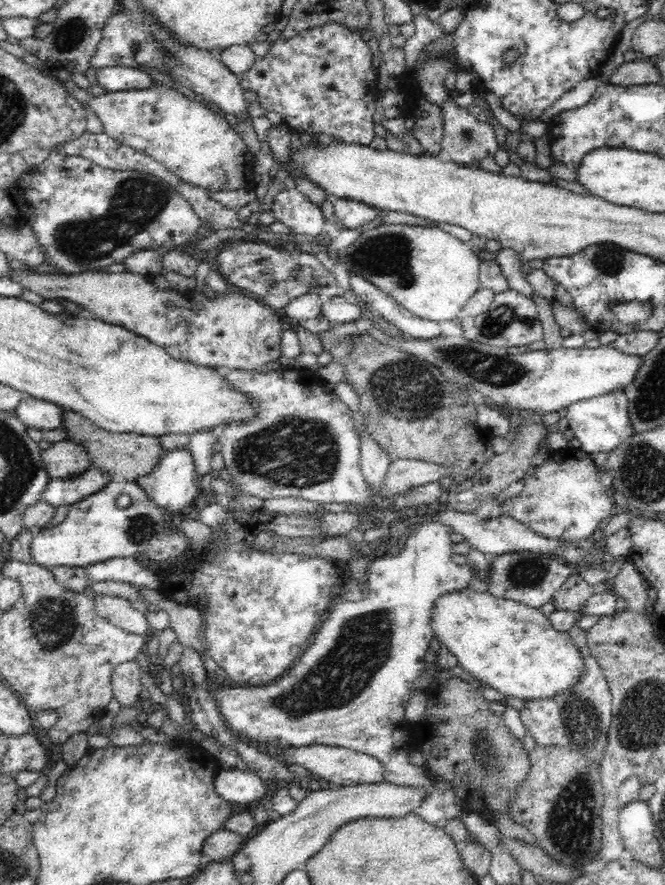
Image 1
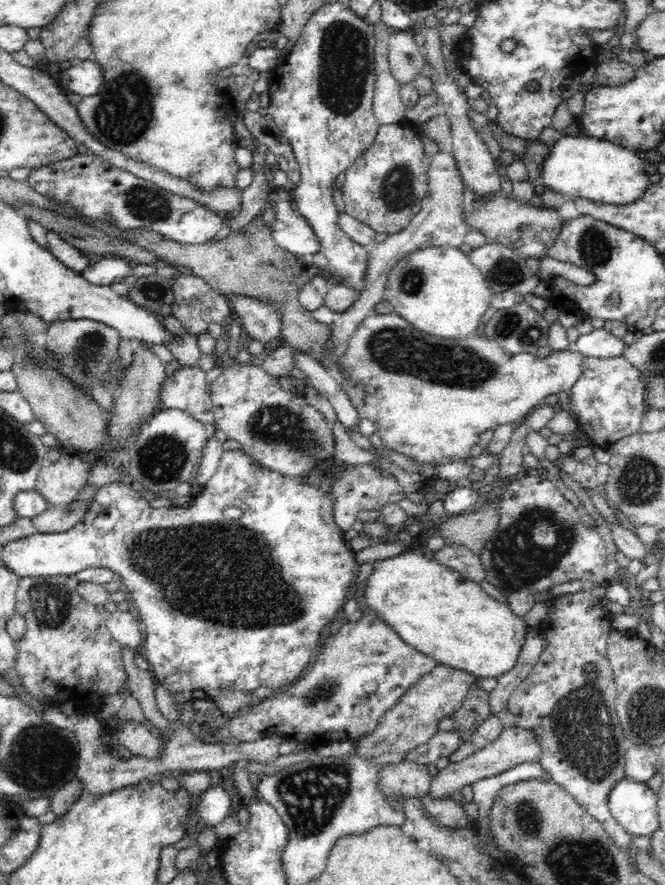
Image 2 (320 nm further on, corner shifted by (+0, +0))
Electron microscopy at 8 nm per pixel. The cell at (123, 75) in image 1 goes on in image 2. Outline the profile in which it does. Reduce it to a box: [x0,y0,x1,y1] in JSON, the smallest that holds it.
[58,58,103,96]

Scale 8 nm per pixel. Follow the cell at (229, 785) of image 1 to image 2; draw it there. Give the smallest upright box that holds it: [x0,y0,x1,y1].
[195,787,232,827]

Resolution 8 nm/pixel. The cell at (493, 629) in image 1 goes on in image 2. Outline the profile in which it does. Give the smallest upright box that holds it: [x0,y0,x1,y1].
[359,549,529,680]

